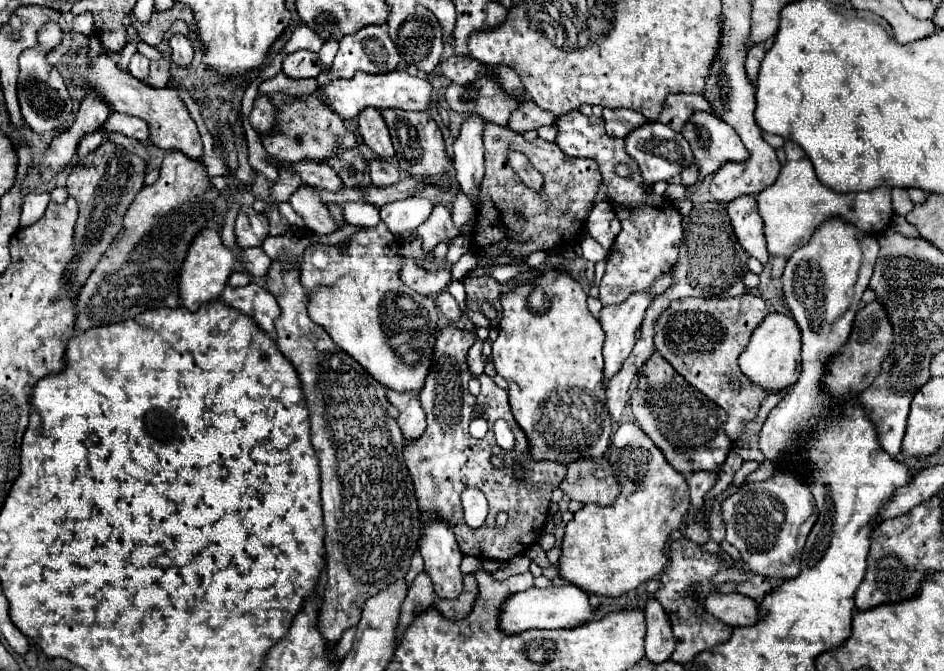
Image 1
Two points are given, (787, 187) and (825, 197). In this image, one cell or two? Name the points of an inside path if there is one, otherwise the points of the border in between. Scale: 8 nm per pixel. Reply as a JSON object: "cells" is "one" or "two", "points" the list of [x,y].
{"cells":"one","points":[[806,196]]}

